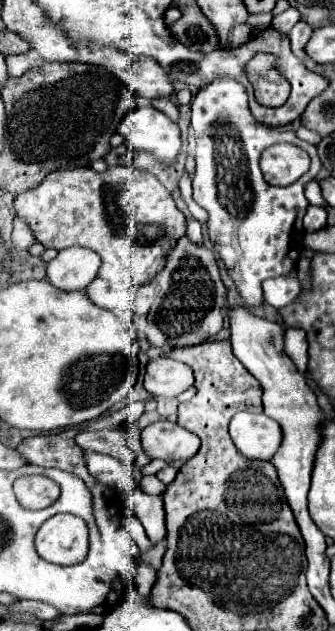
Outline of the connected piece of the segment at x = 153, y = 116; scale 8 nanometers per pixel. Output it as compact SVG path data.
M137 97L136 108L120 124L120 132L130 146L148 150L160 164L172 166L182 148L180 128L168 116L160 114L150 100Z

